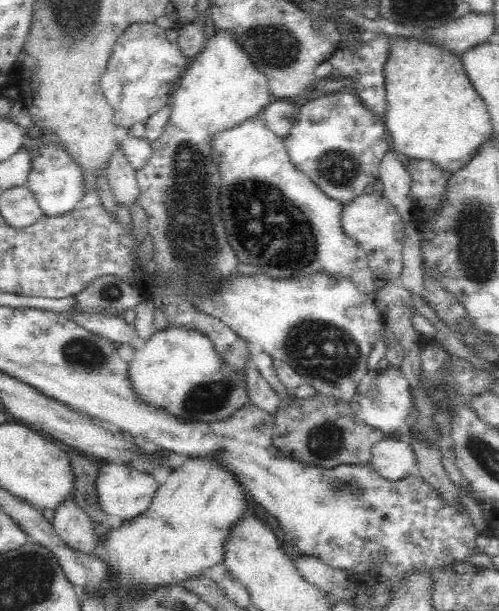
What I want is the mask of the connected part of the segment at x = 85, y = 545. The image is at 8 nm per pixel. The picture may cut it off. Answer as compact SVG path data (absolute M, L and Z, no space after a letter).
M71 497L54 510L52 523L59 538L75 551L92 553L98 545L90 516Z

